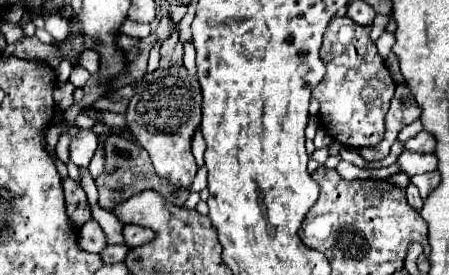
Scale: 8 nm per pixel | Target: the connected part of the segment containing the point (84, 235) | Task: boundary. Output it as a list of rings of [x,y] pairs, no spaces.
[[[97,220],[83,224],[83,230],[79,232],[79,244],[87,252],[101,252],[107,246],[107,236]]]

